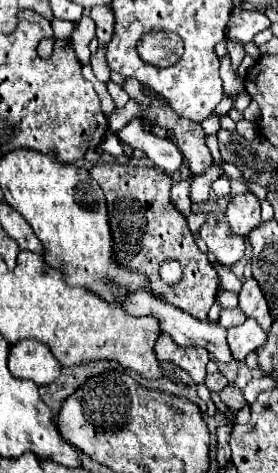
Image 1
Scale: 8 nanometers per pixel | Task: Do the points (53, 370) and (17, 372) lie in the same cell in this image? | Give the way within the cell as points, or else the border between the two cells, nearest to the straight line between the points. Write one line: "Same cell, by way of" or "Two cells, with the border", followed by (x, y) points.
Same cell, by way of (37, 361)

